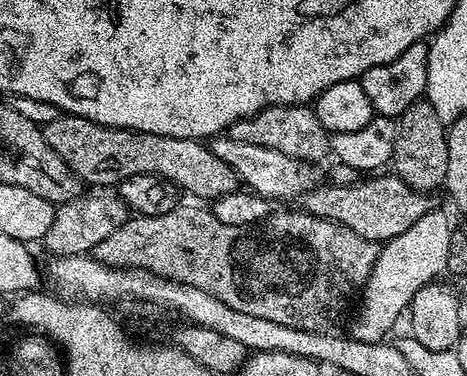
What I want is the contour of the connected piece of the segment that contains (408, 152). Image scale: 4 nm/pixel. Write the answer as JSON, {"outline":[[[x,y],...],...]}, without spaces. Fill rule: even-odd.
{"outline":[[[427,98],[418,100],[406,113],[402,113],[396,120],[396,136],[394,137],[394,153],[390,164],[391,170],[410,189],[433,193],[444,187],[446,177],[446,161],[448,160],[448,133],[446,125],[434,113],[434,105],[430,105]]]}

